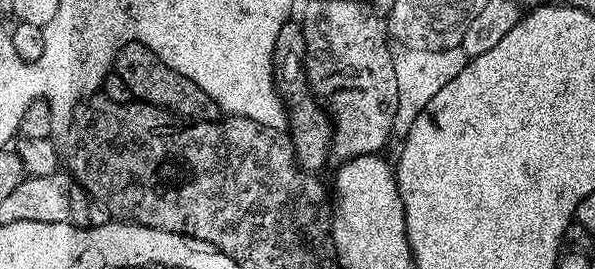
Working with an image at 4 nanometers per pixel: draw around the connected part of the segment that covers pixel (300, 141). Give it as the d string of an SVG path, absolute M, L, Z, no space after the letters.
M290 21L279 29L279 37L275 37L273 65L277 78L275 86L280 91L282 100L287 104L289 112L287 131L293 141L297 165L302 171L321 173L325 162L330 162L331 159L333 120L329 118L329 112L321 106L317 96L309 88L308 82L299 77L299 69L304 68L305 65L305 38L301 32L300 22Z

